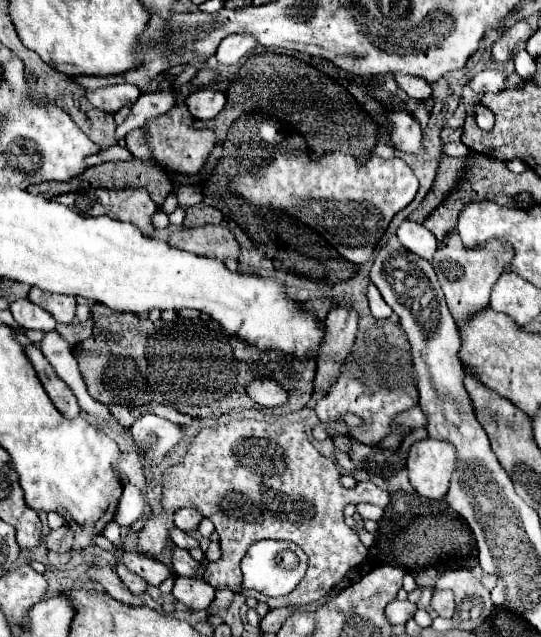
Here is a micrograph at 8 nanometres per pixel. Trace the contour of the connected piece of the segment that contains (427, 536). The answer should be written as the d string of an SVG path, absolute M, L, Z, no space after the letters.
M392 493L390 495L390 503L386 505L384 509L384 519L380 521L380 529L378 529L378 535L376 535L376 541L374 545L368 549L368 557L366 561L354 571L356 575L364 575L366 571L370 571L372 567L380 565L380 563L392 563L392 565L402 565L408 573L418 573L422 567L432 565L436 563L438 559L446 557L446 555L454 555L454 553L462 553L464 557L472 555L472 535L468 531L468 527L460 521L460 519L450 519L448 515L452 515L453 512L446 512L446 505L442 501L430 501L430 499L424 499L420 497L418 493Z

